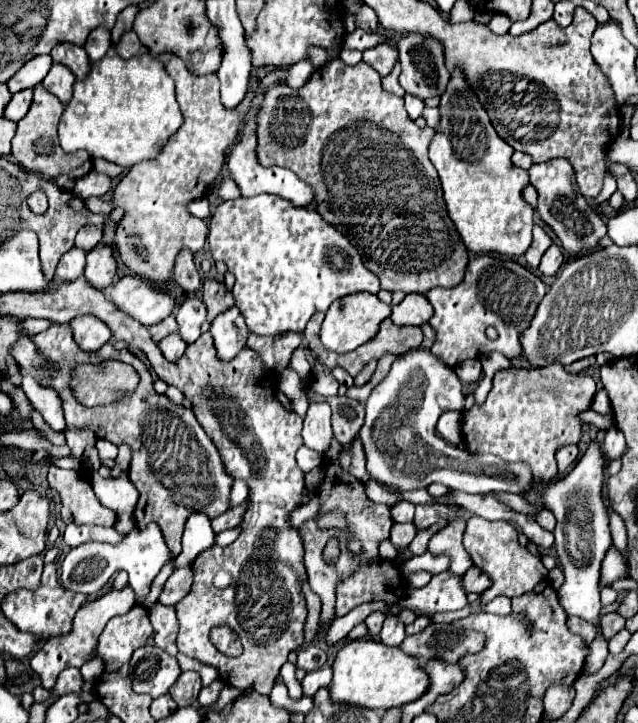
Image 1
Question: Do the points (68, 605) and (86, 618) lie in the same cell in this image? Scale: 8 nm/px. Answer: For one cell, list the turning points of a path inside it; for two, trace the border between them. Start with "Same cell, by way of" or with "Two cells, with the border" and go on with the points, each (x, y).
Two cells, with the border (41, 642), (47, 639), (52, 639), (53, 637), (68, 635), (72, 631), (75, 615), (83, 605)

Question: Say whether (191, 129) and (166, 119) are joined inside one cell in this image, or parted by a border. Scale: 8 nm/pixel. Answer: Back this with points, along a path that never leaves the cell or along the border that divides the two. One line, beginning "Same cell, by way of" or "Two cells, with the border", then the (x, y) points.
Two cells, with the border (156, 158), (161, 152), (162, 145), (167, 143), (169, 137), (174, 135), (184, 123), (184, 117), (176, 98), (175, 82), (173, 81)

